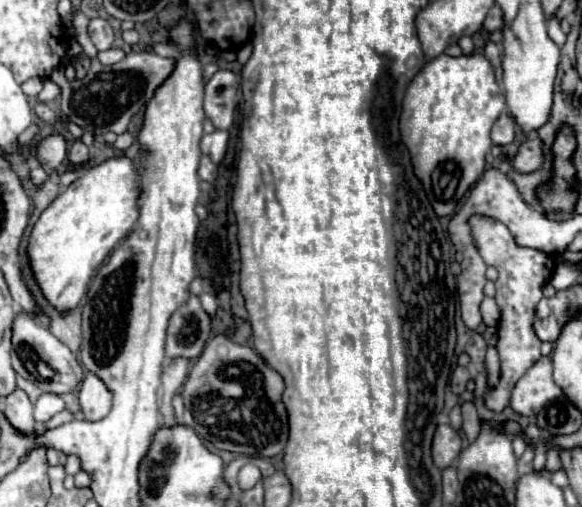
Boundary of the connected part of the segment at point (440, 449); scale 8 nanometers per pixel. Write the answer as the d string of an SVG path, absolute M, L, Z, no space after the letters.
M438 425L434 443L432 443L432 459L434 459L436 467L440 467L440 469L450 467L454 463L454 459L460 455L460 449L462 449L460 433L456 429L452 429L450 425Z

